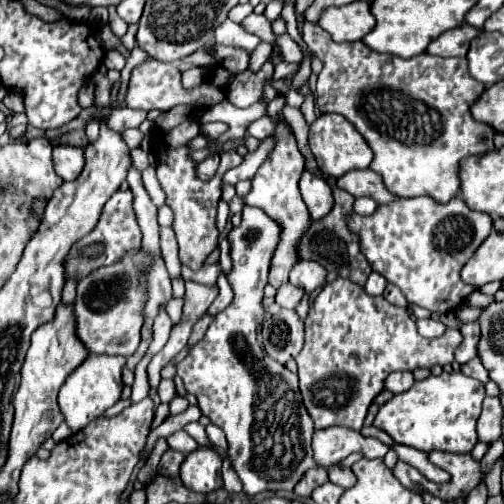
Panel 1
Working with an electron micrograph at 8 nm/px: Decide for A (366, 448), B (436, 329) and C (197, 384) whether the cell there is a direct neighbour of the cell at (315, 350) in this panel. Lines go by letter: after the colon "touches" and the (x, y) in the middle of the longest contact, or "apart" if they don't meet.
A: touches (339, 425)
B: touches (428, 337)
C: touches (303, 403)

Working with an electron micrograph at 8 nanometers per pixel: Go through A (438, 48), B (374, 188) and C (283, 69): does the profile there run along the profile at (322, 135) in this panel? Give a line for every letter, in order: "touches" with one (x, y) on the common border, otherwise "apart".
A: apart
B: touches (351, 171)
C: apart

